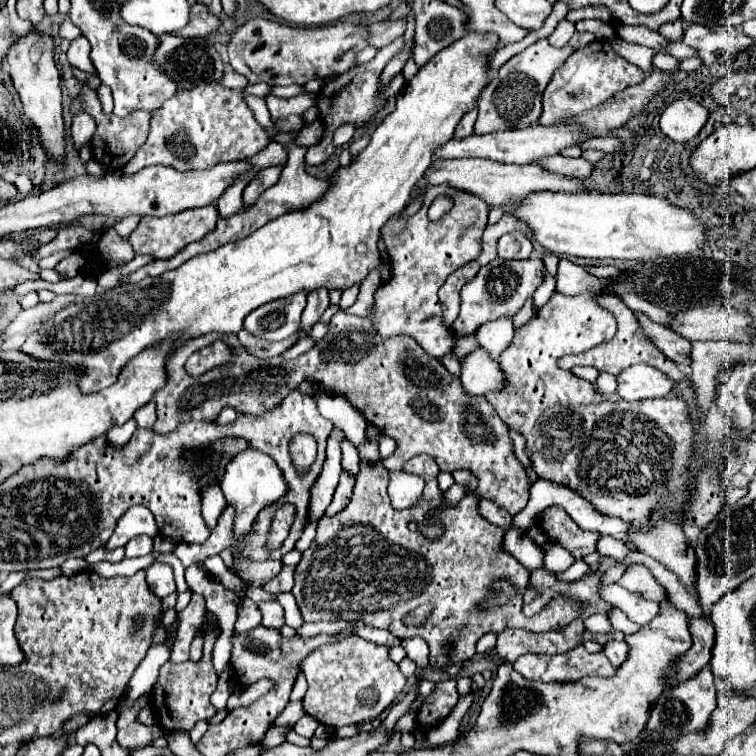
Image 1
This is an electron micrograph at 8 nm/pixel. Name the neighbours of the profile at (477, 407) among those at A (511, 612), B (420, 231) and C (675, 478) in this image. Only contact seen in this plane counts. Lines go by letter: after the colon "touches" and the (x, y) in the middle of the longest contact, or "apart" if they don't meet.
A: touches (427, 455)
B: touches (403, 334)
C: touches (497, 413)

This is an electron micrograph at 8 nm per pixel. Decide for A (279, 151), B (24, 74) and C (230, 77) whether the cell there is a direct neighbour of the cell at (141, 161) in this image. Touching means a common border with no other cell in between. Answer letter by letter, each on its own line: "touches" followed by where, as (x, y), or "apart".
A: touches (260, 151)
B: apart
C: touches (230, 87)

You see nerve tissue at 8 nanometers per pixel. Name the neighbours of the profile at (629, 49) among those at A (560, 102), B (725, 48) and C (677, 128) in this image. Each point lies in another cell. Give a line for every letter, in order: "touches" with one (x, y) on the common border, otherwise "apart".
A: touches (626, 59)
B: apart
C: apart

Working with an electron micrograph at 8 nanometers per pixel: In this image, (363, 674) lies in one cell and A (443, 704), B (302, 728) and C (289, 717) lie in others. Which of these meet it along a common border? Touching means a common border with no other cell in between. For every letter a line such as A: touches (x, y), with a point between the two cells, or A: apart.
A: apart
B: touches (312, 717)
C: touches (302, 707)

